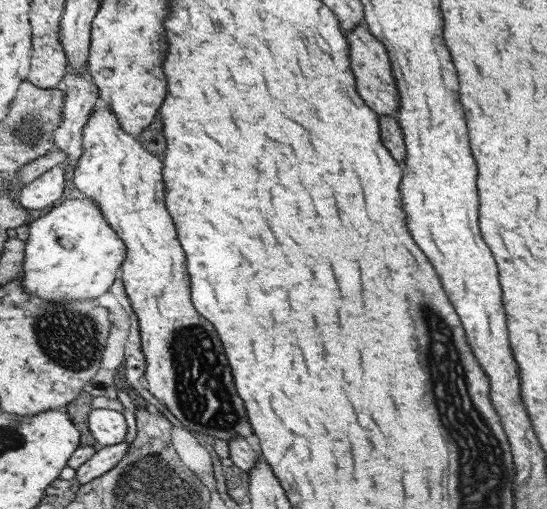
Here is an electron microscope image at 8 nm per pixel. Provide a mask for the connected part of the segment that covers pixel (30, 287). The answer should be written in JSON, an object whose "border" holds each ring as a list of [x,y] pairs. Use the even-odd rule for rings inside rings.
{"border":[[[88,196],[65,200],[44,216],[36,216],[28,225],[30,233],[20,273],[24,293],[54,305],[69,300],[96,300],[118,278],[119,269],[126,259],[126,246]],[[62,238],[70,240],[74,246],[64,248],[60,244]]]}

